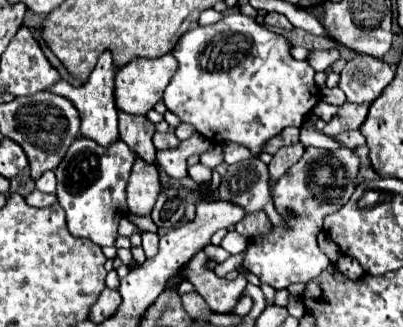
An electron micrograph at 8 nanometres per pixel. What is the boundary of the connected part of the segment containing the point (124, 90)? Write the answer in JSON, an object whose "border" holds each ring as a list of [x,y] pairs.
{"border":[[[164,54],[160,58],[148,60],[148,58],[136,58],[130,64],[126,64],[124,68],[120,68],[116,72],[114,78],[114,96],[116,96],[116,108],[126,112],[126,114],[134,114],[134,116],[146,116],[156,102],[162,100],[164,88],[168,86],[172,72],[176,72],[176,58],[172,54]]]}

